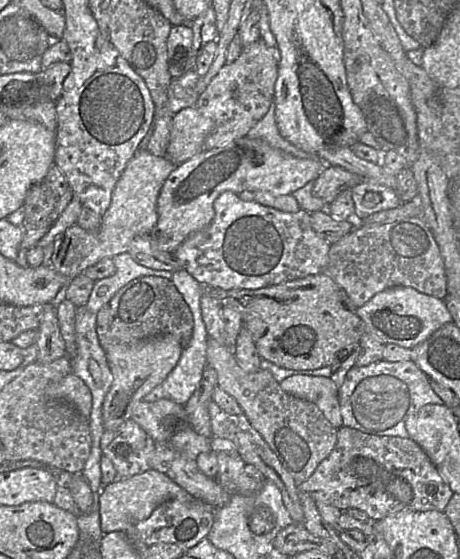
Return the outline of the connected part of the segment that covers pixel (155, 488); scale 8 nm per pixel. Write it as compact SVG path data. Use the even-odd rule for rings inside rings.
M153 469L128 478L117 478L100 491L98 512L101 532L104 535L125 532L147 519L159 505L169 500L178 500L185 505L207 504L194 498L167 475Z

